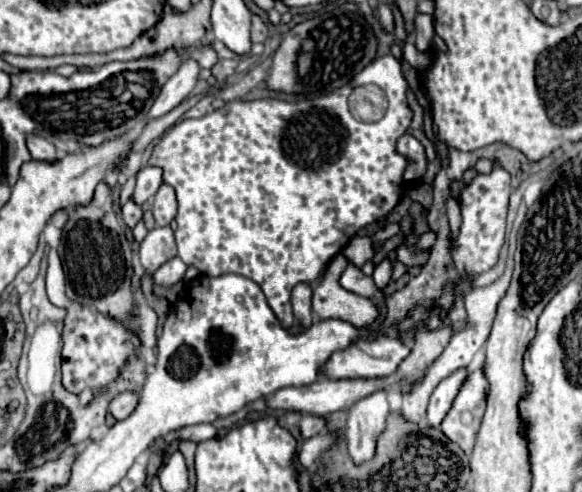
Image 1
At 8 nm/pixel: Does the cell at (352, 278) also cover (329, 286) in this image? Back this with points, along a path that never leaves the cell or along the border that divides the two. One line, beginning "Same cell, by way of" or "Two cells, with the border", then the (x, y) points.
Two cells, with the border (350, 263), (341, 276), (341, 286), (352, 293), (370, 298), (379, 305)

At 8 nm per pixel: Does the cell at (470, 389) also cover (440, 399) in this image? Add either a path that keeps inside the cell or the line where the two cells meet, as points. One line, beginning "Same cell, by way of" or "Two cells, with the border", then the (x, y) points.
Two cells, with the border (440, 429), (447, 412), (451, 409), (459, 393), (461, 384), (463, 384), (466, 378), (467, 370)

